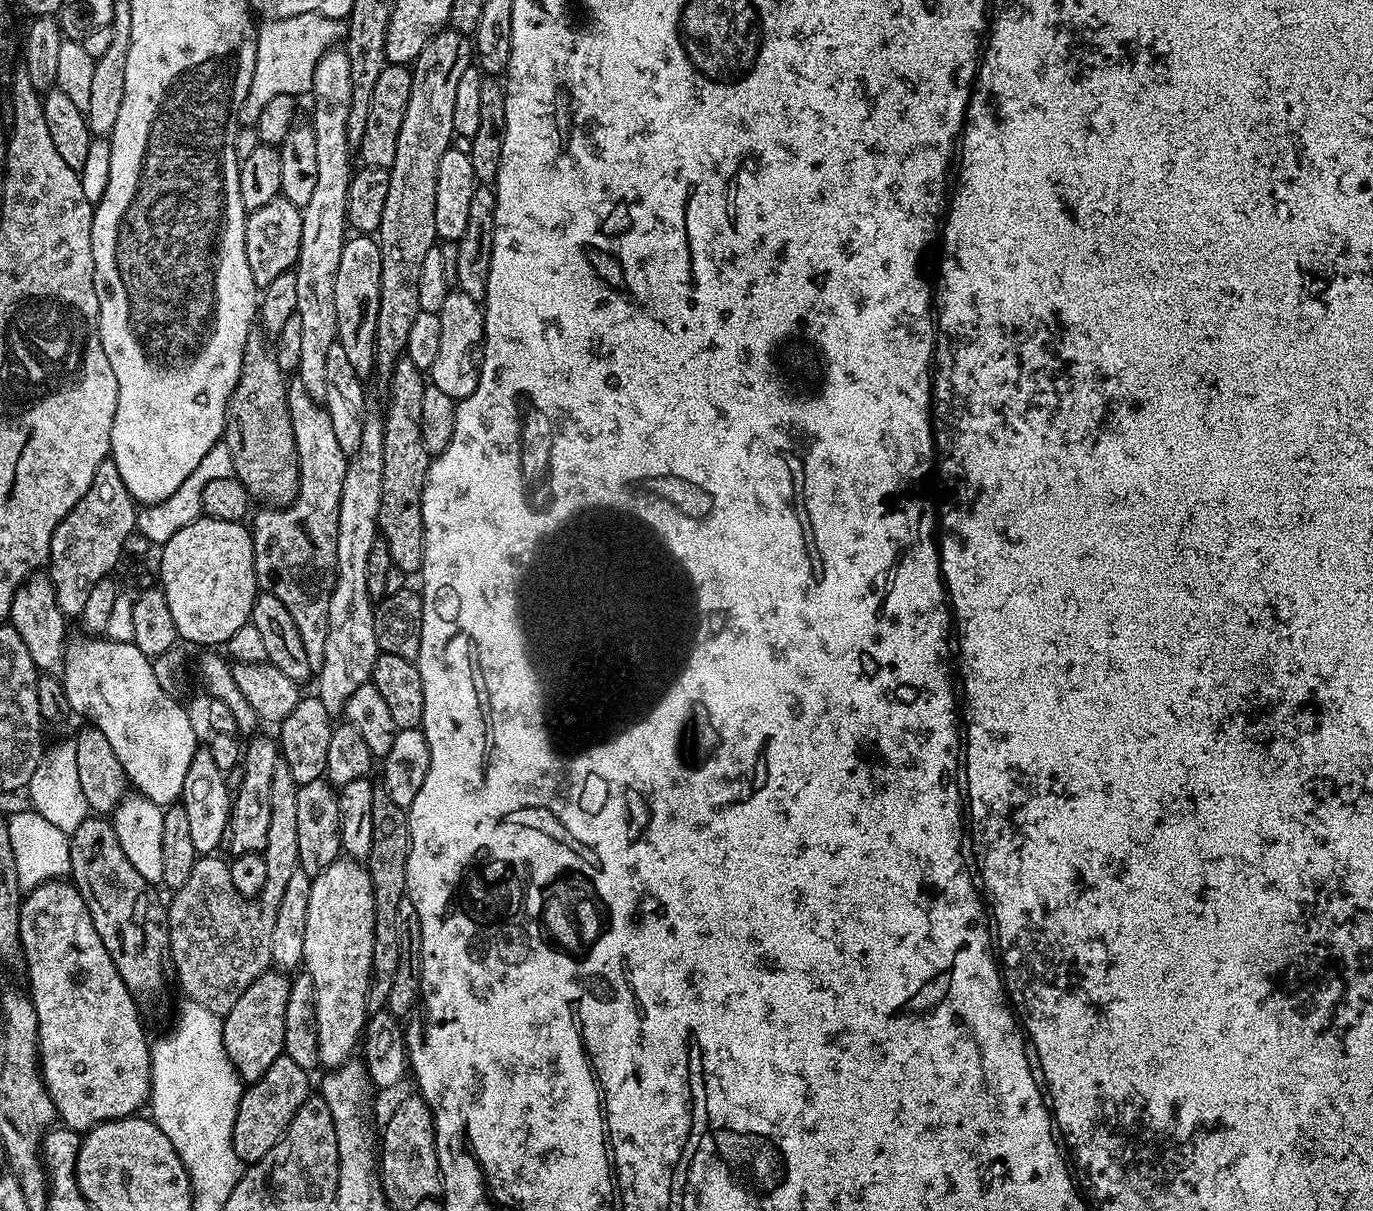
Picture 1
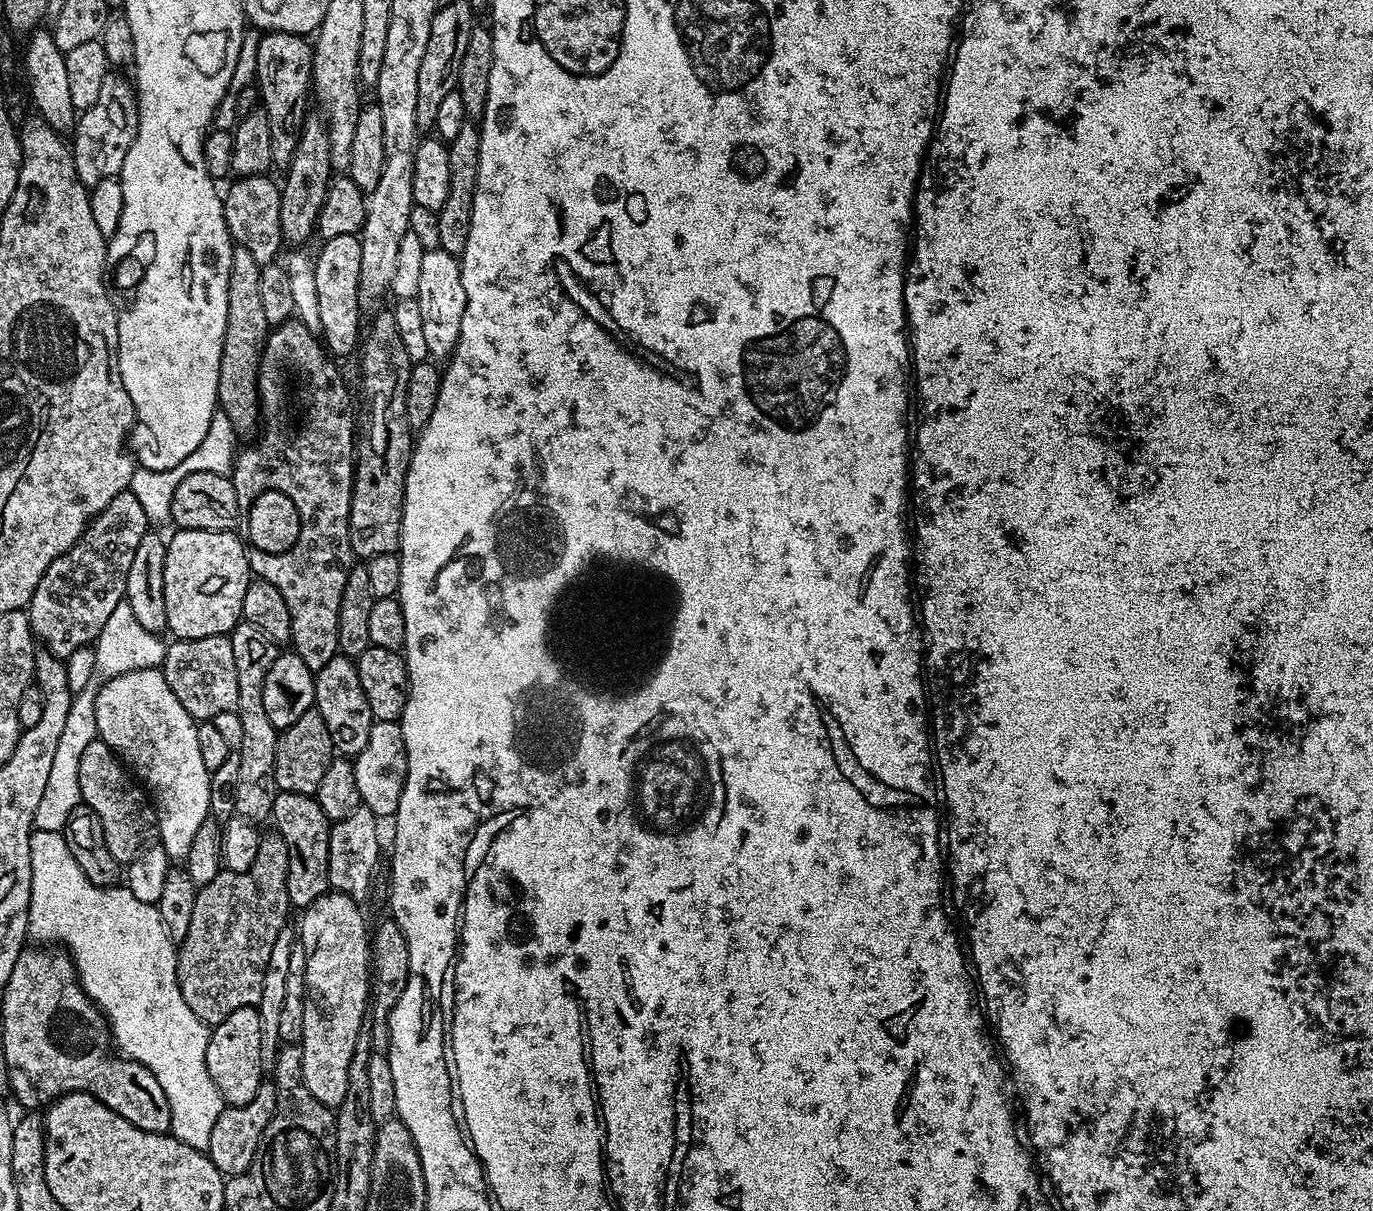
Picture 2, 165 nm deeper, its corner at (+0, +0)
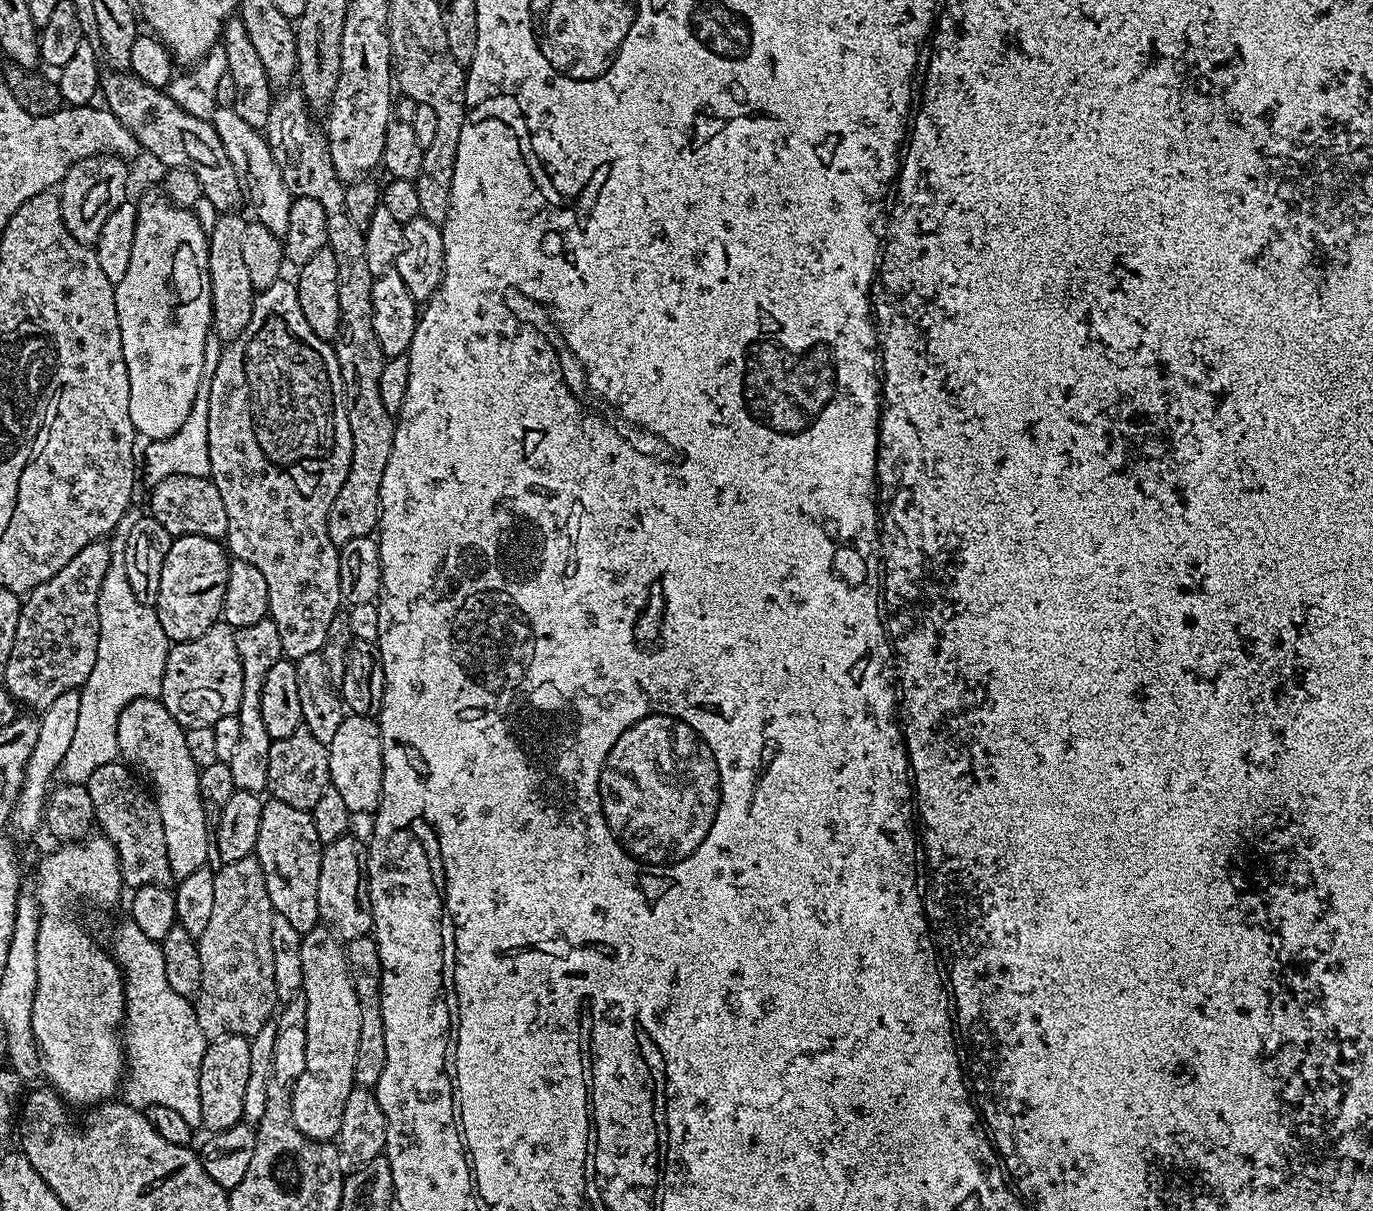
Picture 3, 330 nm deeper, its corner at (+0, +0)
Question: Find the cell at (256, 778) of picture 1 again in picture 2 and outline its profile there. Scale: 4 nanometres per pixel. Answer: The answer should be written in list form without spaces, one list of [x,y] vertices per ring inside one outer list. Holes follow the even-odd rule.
[[[243,622],[232,629],[230,639],[234,646],[234,666],[238,674],[238,706],[235,712],[242,718],[242,746],[238,749],[241,762],[235,815],[253,822],[267,821],[271,817],[274,798],[278,791],[274,778],[278,730],[274,722],[270,722],[266,706],[262,706],[262,682],[266,682],[266,674],[270,666],[274,666],[278,646],[270,642],[270,638],[262,634],[262,630]]]

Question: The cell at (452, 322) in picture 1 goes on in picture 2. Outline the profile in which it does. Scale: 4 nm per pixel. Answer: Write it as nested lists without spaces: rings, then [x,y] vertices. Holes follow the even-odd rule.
[[[439,248],[427,249],[422,258],[421,275],[418,277],[418,294],[414,299],[421,311],[422,331],[429,357],[438,362],[449,359],[456,349],[462,316],[468,305],[459,259]]]

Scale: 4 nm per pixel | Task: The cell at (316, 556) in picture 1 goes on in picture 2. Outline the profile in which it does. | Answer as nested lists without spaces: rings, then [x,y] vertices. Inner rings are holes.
[[[293,318],[293,319],[291,319],[291,320],[287,320],[287,322],[285,322],[285,323],[284,323],[284,324],[278,324],[278,325],[275,325],[275,327],[273,327],[273,328],[272,328],[272,329],[271,329],[271,331],[269,331],[269,333],[268,333],[268,340],[267,340],[267,341],[266,341],[266,343],[264,343],[264,349],[263,349],[263,350],[262,350],[262,354],[261,354],[261,355],[260,355],[260,369],[259,369],[259,370],[258,370],[258,390],[259,390],[259,391],[260,391],[260,415],[261,415],[261,417],[262,417],[262,427],[261,427],[261,428],[260,428],[260,429],[259,429],[259,432],[258,432],[258,437],[259,437],[259,436],[260,436],[260,441],[258,441],[258,442],[257,442],[257,444],[256,444],[256,445],[254,445],[254,446],[253,446],[253,448],[244,448],[244,447],[241,447],[241,448],[240,448],[240,449],[239,449],[239,451],[237,451],[237,453],[236,453],[236,465],[234,465],[234,467],[232,467],[232,471],[231,471],[231,473],[230,473],[230,479],[231,479],[231,482],[232,482],[232,485],[233,485],[233,486],[234,486],[234,494],[238,494],[238,510],[239,510],[239,511],[240,511],[240,513],[242,513],[242,516],[243,516],[243,519],[244,519],[244,520],[245,520],[245,521],[246,521],[246,524],[247,524],[247,520],[248,520],[248,536],[247,536],[247,535],[246,535],[246,544],[247,544],[247,549],[248,549],[248,565],[250,565],[250,567],[252,567],[252,570],[253,570],[253,573],[255,573],[255,575],[256,575],[256,576],[257,576],[257,577],[259,577],[259,579],[261,579],[261,580],[265,580],[265,581],[266,581],[266,582],[270,582],[270,586],[275,586],[275,588],[276,588],[276,589],[277,589],[277,590],[278,590],[278,594],[282,594],[282,598],[283,598],[283,599],[284,599],[284,601],[286,601],[286,610],[290,610],[290,630],[291,630],[291,631],[292,631],[292,639],[291,639],[291,641],[290,641],[290,648],[291,648],[291,651],[293,651],[293,652],[296,652],[296,653],[297,653],[297,654],[298,654],[298,658],[302,658],[302,662],[306,662],[306,666],[310,666],[310,670],[311,670],[311,671],[312,671],[312,673],[315,673],[315,672],[317,672],[317,671],[318,671],[318,670],[322,670],[322,666],[326,666],[326,662],[330,662],[330,658],[334,658],[334,657],[335,657],[335,656],[337,656],[337,655],[338,655],[338,653],[339,653],[339,652],[340,652],[340,647],[339,647],[339,646],[338,646],[338,606],[342,606],[342,586],[346,586],[346,574],[347,574],[347,573],[348,573],[348,570],[349,570],[349,568],[351,568],[351,567],[353,567],[353,564],[354,564],[354,557],[353,557],[353,554],[352,554],[352,547],[351,547],[351,546],[350,546],[350,534],[349,534],[349,533],[348,533],[348,519],[349,519],[349,518],[350,518],[350,502],[351,502],[351,501],[352,501],[352,477],[353,477],[353,475],[354,475],[354,444],[353,444],[353,448],[352,448],[352,400],[351,400],[351,398],[350,398],[350,397],[348,397],[348,388],[347,388],[347,386],[346,386],[346,385],[344,385],[344,380],[343,380],[343,378],[342,378],[342,377],[340,377],[340,372],[339,372],[339,370],[338,370],[338,369],[336,369],[336,364],[335,364],[335,363],[336,363],[336,364],[337,364],[337,361],[336,361],[336,360],[335,360],[335,359],[333,359],[333,357],[332,357],[332,356],[331,356],[331,355],[329,355],[329,353],[328,353],[328,352],[327,352],[327,351],[326,351],[326,349],[325,349],[325,347],[324,347],[324,345],[323,345],[323,343],[321,343],[321,341],[320,341],[320,340],[319,340],[319,339],[318,339],[318,336],[317,336],[317,335],[316,335],[316,334],[314,334],[314,333],[311,333],[311,332],[310,332],[310,330],[308,330],[308,329],[307,329],[307,328],[306,328],[306,326],[304,326],[304,325],[303,325],[303,324],[302,324],[302,323],[300,323],[300,321],[299,321],[299,320],[298,320],[298,319],[296,319],[296,318]]]

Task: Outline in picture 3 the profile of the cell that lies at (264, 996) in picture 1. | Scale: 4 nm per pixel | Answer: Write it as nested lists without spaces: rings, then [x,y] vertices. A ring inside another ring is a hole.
[[[224,1036],[205,1047],[198,1090],[202,1102],[202,1125],[209,1133],[230,1130],[244,1120],[242,1097],[250,1079],[250,1040],[247,1036]]]

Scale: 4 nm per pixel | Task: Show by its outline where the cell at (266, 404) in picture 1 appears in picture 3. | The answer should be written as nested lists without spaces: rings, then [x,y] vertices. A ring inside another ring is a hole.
[[[233,210],[217,215],[208,232],[208,273],[212,295],[212,332],[223,342],[237,340],[250,322],[257,289],[250,282],[250,273],[242,255],[242,238],[246,238],[249,221]]]

